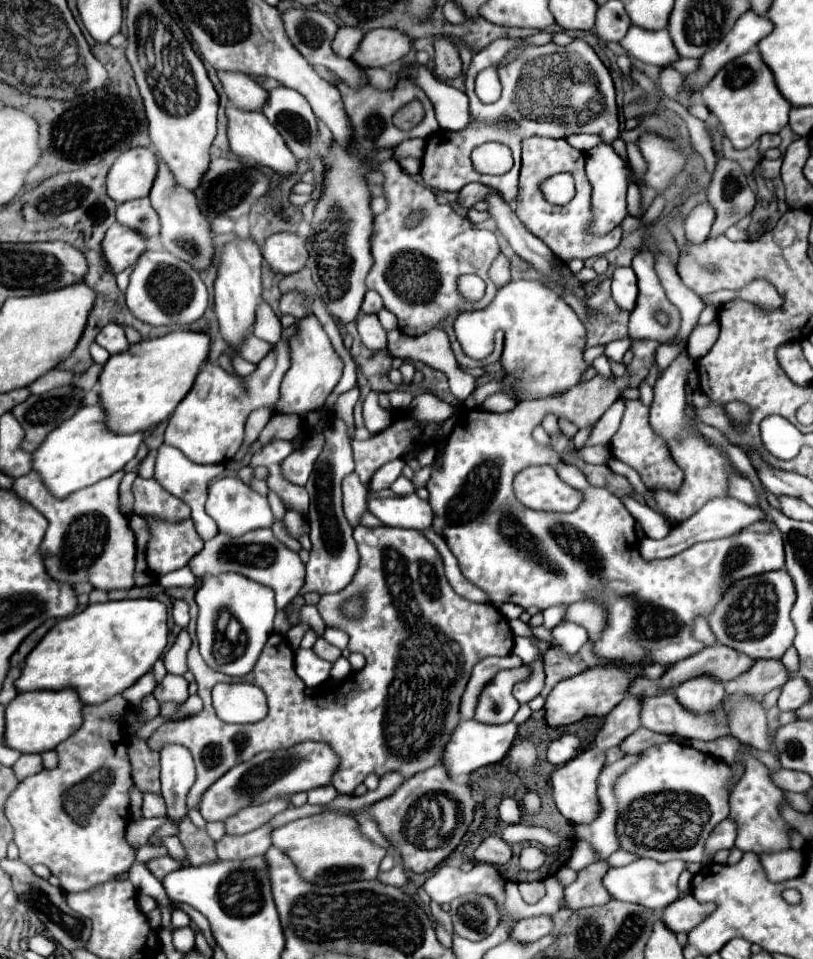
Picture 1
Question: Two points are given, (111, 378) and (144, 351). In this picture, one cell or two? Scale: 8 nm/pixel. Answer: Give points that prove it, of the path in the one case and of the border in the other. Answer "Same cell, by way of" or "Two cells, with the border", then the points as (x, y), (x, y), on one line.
Same cell, by way of (121, 373)

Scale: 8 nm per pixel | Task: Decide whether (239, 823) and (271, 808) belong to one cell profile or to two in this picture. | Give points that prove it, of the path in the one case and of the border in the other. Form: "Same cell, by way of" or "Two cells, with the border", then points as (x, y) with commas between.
Same cell, by way of (242, 826)

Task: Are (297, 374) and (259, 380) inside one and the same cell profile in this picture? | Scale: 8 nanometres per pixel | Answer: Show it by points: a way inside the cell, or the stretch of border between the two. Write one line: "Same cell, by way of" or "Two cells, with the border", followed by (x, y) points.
Two cells, with the border (275, 408), (276, 403), (279, 399), (279, 392), (282, 379), (284, 378), (286, 371), (288, 371), (291, 365), (291, 339)

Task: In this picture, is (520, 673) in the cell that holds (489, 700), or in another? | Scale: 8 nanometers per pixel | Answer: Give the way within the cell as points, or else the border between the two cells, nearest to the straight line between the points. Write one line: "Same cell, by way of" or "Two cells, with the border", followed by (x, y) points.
Same cell, by way of (485, 695), (495, 690)

